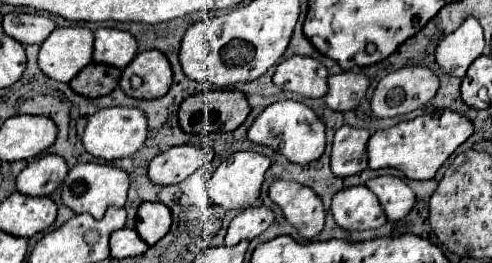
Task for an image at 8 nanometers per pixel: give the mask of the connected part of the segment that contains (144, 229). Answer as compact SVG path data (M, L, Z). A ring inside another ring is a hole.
M143 202L137 208L137 222L135 230L143 238L145 244L153 246L161 236L169 232L171 226L171 212L165 204L161 202Z

